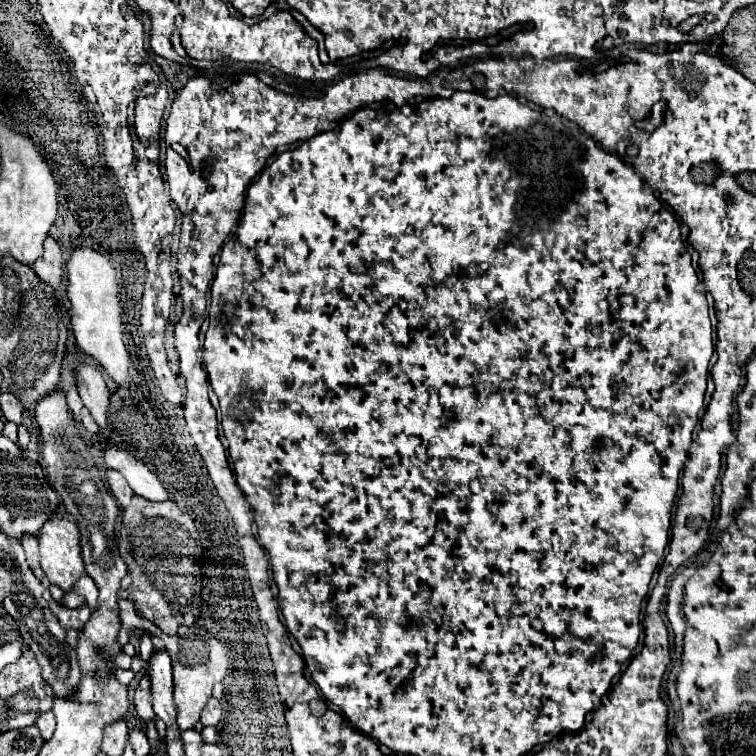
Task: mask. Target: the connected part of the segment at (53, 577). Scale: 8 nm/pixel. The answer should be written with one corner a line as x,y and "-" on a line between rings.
51,518
39,530
41,568
51,584
69,592
83,574
79,526
65,518

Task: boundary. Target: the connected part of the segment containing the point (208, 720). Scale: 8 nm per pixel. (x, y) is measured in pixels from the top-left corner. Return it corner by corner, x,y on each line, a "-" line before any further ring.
209,698
207,706
201,712
201,724
203,726
217,726
219,720
221,720
221,704
217,698

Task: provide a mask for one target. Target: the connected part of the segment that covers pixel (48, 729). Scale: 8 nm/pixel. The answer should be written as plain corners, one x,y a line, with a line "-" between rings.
51,710
49,712
41,712
41,716
37,718
37,726
41,730
41,736
45,740
49,740
53,736
53,730
55,730
55,716
53,716
53,712

